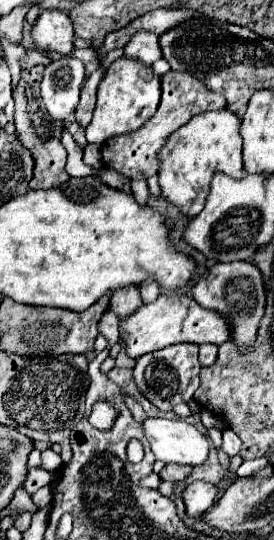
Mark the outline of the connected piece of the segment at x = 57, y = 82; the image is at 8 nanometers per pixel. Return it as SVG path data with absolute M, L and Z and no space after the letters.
M61 57L45 67L41 81L41 99L45 109L55 119L67 119L81 95L85 67L75 57Z

